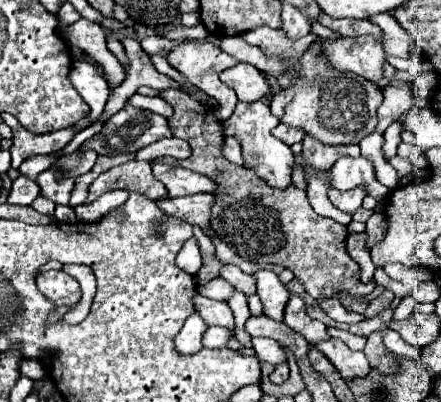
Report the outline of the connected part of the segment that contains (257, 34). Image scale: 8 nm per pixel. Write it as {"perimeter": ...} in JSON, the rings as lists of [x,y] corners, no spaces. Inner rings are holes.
{"perimeter":[[[260,26],[260,28],[254,28],[250,32],[244,32],[242,38],[252,44],[252,46],[258,46],[268,58],[276,56],[276,58],[290,58],[296,62],[296,68],[298,68],[298,62],[300,62],[300,56],[308,50],[308,46],[316,40],[316,36],[310,32],[308,36],[300,38],[300,40],[286,40],[284,38],[286,34],[282,30],[272,30],[272,28],[266,28],[266,26]]]}

